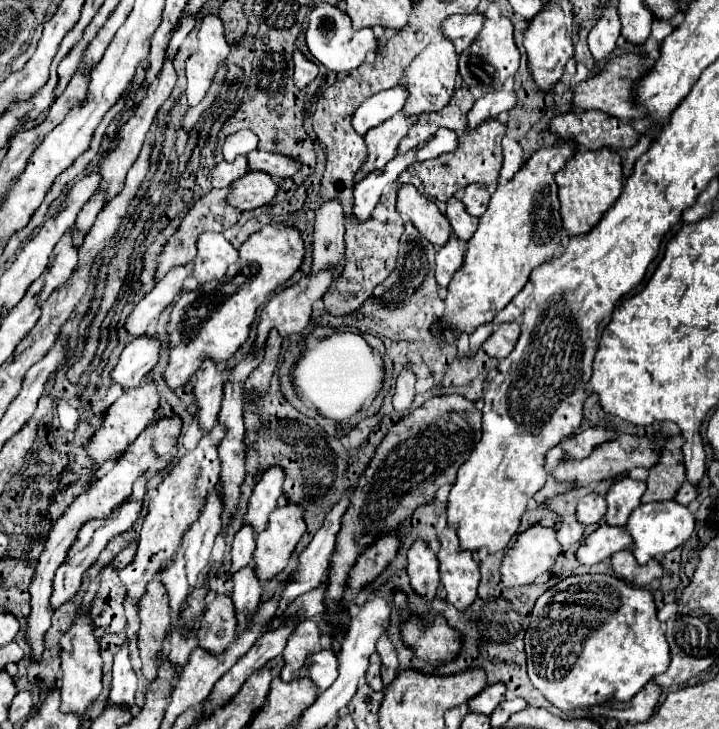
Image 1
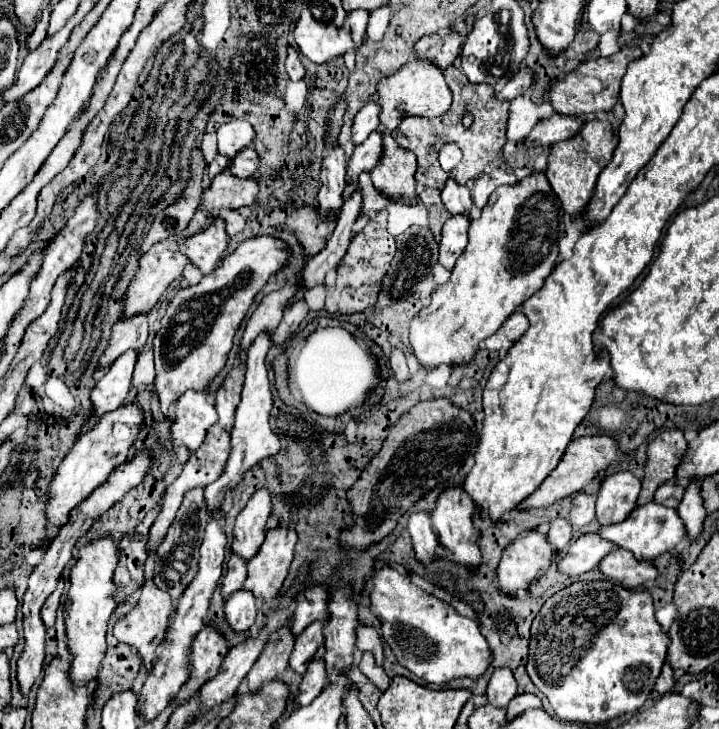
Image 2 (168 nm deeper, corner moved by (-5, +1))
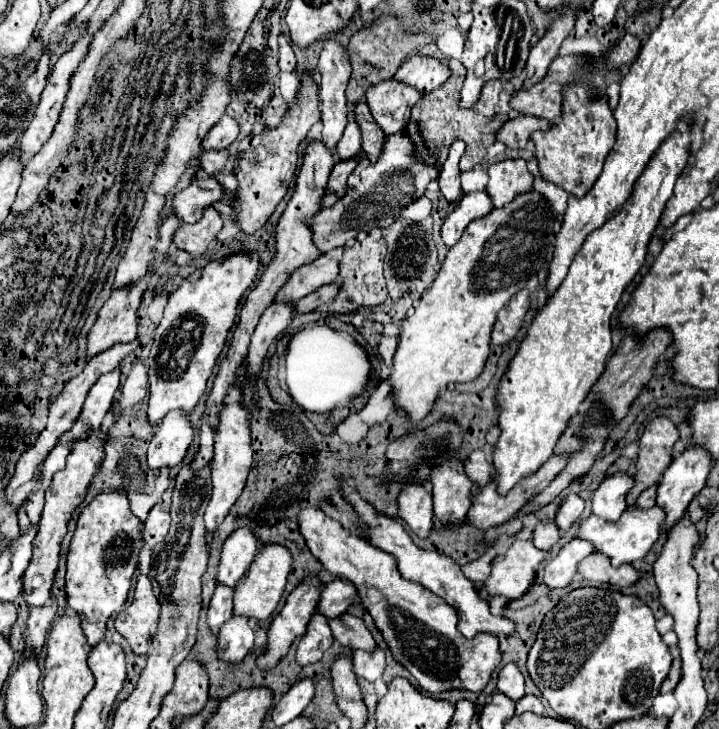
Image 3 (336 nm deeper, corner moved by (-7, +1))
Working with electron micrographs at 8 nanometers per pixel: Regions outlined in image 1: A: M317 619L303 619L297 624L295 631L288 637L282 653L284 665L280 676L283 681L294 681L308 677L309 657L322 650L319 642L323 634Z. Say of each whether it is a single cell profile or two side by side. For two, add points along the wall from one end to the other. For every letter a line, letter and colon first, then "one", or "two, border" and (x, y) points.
A: one

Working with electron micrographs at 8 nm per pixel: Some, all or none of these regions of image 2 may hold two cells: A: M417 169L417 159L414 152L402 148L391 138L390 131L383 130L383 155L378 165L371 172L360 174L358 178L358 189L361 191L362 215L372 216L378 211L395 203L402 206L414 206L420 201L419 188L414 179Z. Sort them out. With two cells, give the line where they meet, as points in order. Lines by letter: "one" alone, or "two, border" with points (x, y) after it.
A: two, border (369, 173), (368, 175), (373, 185), (380, 192), (390, 197), (393, 202)

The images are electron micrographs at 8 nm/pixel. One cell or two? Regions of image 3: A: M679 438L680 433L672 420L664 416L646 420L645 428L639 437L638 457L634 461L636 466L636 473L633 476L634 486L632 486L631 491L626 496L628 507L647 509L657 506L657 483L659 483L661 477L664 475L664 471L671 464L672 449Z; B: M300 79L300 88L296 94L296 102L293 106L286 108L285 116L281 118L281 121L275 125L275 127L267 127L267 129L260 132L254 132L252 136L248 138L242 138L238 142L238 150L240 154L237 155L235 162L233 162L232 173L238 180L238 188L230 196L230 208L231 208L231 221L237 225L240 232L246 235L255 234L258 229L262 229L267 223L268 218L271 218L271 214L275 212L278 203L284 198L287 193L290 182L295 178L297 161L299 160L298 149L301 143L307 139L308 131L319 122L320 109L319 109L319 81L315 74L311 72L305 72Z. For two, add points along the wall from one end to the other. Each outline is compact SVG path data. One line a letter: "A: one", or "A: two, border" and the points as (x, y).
A: two, border (656, 484), (654, 483), (646, 487), (639, 494), (635, 500), (635, 506)
B: one

